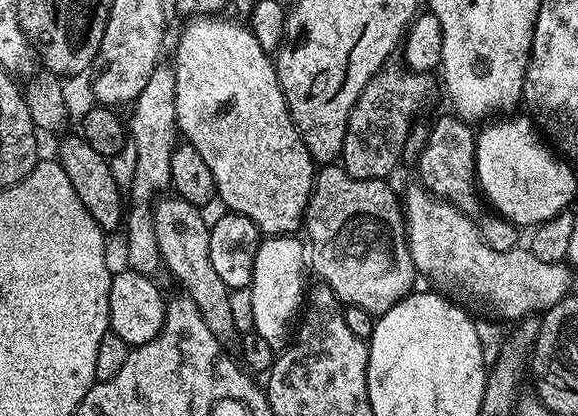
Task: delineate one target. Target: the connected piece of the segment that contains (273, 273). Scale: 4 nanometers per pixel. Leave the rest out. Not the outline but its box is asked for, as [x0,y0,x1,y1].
[248,235,307,351]

